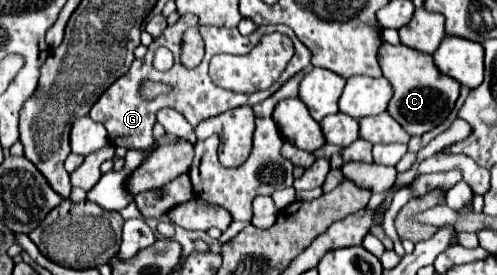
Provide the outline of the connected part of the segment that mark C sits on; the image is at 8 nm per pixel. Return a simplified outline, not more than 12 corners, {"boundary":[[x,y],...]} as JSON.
{"boundary":[[382,43],[388,113],[410,135],[450,115],[460,83],[432,55]]}

